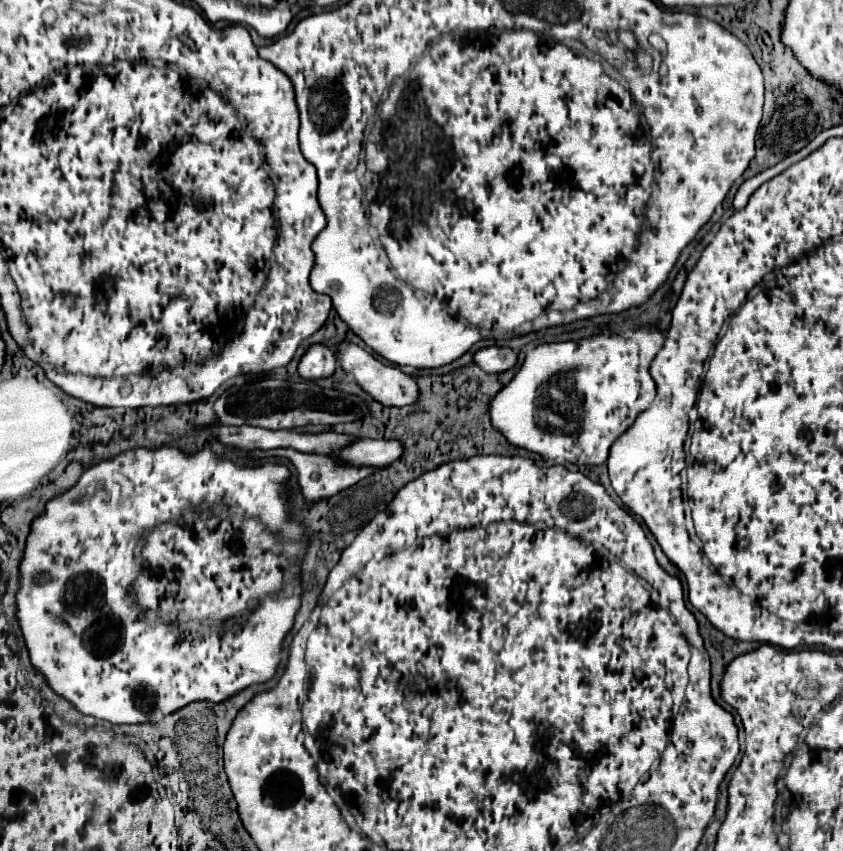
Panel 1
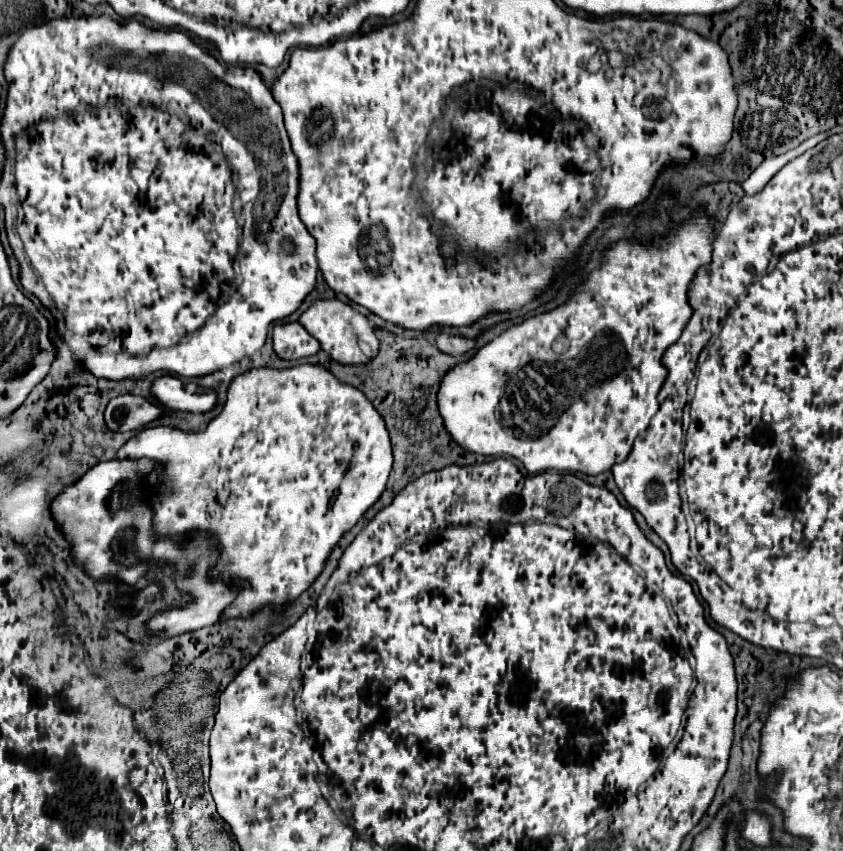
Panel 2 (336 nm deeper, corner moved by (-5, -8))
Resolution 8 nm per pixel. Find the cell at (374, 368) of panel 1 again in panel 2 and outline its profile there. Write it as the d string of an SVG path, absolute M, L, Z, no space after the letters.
M316 300L300 316L300 324L320 342L322 350L340 364L368 364L380 352L380 340L370 328L366 316L340 300Z

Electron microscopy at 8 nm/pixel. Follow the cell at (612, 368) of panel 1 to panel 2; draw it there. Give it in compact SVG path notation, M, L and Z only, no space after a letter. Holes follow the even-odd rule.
M698 212L694 220L678 226L676 232L670 234L668 240L662 242L662 246L646 248L646 246L640 246L634 240L618 242L616 246L612 246L606 252L602 266L596 268L594 272L586 274L586 280L578 288L578 294L574 294L566 304L558 306L558 310L534 316L528 322L518 324L518 326L502 332L498 336L498 340L494 340L486 348L480 348L476 358L452 368L442 380L440 402L438 402L440 414L444 418L444 426L450 432L450 436L468 452L476 452L476 454L484 454L484 456L514 456L524 464L528 474L540 474L540 472L546 472L546 470L560 470L560 472L582 472L582 474L588 474L588 476L596 476L596 474L608 472L616 462L622 462L630 454L634 438L648 428L652 416L658 412L658 398L656 396L658 396L658 392L660 392L660 388L662 388L662 384L668 376L668 370L660 364L660 358L662 358L664 350L680 338L688 318L692 316L692 308L688 306L688 296L686 296L688 284L692 282L696 270L702 264L708 264L708 260L710 260L712 240L714 240L712 226L714 226L712 220L708 220L704 216L704 212ZM556 340L566 340L564 344L568 344L568 348L564 352L556 352L554 346L552 346Z

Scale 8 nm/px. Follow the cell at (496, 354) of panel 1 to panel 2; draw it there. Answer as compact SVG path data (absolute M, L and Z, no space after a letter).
M438 334L436 336L438 348L450 356L460 356L466 354L474 348L474 340L468 338L460 338L460 336L446 336L446 334Z

